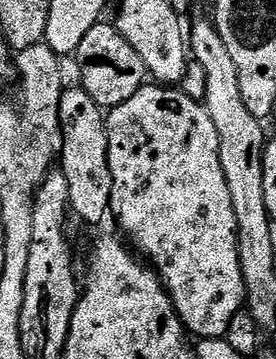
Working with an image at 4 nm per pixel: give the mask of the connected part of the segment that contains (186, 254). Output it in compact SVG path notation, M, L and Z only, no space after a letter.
M145 86L139 88L129 100L111 109L106 119L108 121L110 176L114 178L110 212L114 220L116 216L117 222L120 223L121 230L119 231L129 232L136 239L135 247L145 257L148 255L152 259L149 260L151 267L155 268L156 275L164 281L164 287L168 289L168 297L176 307L176 312L185 329L193 337L205 340L227 337L230 318L234 318L234 314L238 314L245 307L246 301L242 266L238 258L238 222L234 218L234 202L230 202L230 190L226 186L226 174L222 174L222 158L218 158L218 130L214 130L214 122L210 122L210 114L204 109L201 101L191 100L183 90L177 90L172 86Z

